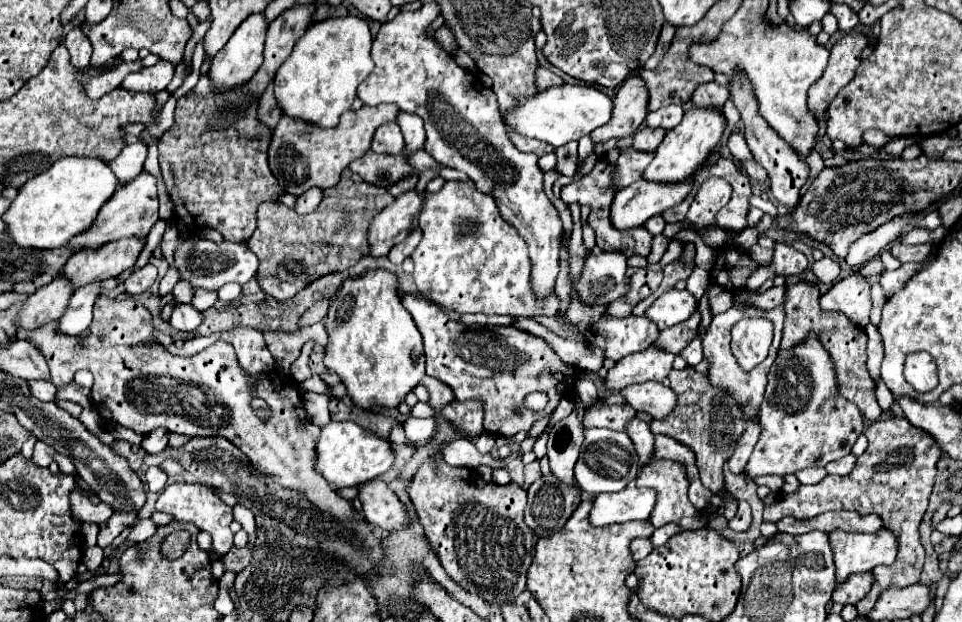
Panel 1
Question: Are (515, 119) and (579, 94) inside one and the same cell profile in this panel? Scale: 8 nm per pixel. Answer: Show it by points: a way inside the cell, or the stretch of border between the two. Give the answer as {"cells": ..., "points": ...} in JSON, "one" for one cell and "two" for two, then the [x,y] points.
{"cells":"one","points":[[548,117]]}

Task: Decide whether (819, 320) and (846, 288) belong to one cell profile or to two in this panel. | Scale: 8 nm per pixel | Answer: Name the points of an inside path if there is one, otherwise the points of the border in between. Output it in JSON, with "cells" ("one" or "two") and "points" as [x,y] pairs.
{"cells":"two","points":[[820,296],[818,300],[821,309],[844,313],[855,325],[864,328]]}

